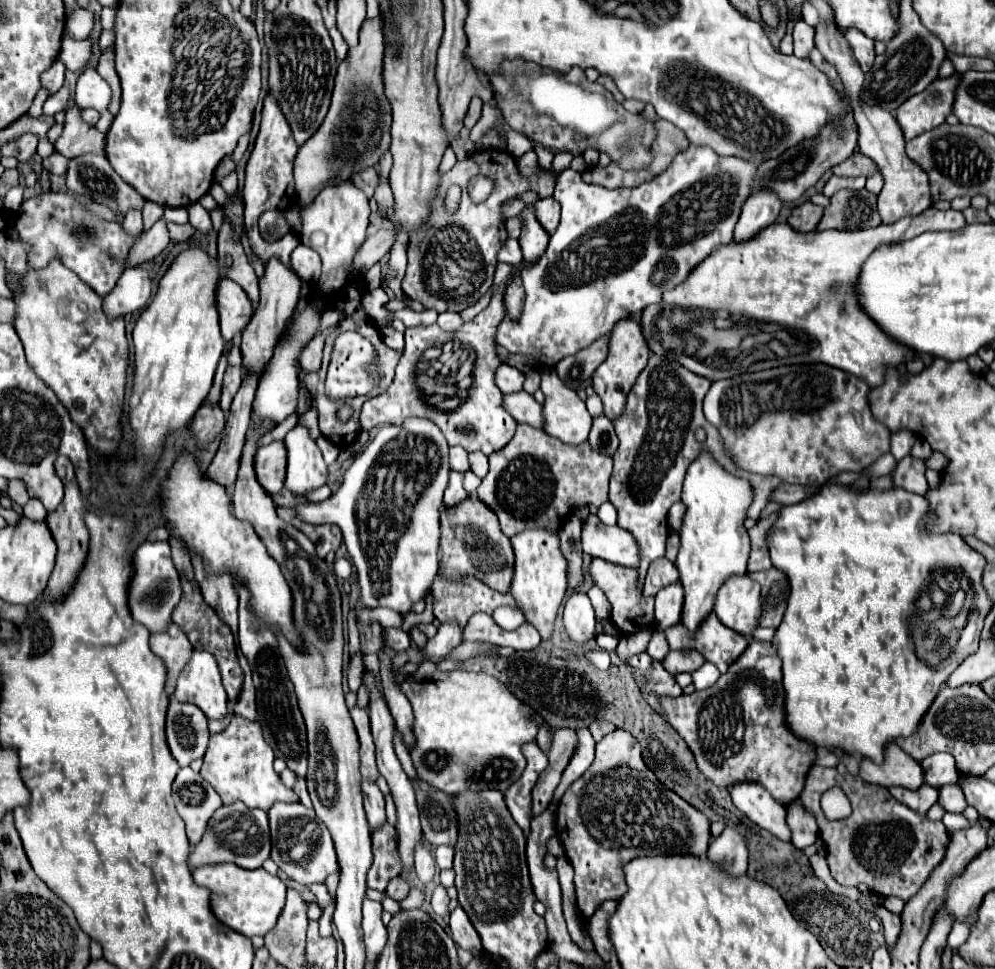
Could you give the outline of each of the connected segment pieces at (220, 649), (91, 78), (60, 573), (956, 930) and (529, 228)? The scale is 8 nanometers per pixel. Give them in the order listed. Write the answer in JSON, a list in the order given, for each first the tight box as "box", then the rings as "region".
[{"box":[173,577,243,707],"region":[[[181,577],[181,589],[183,589],[183,595],[181,595],[179,605],[173,611],[173,621],[185,629],[185,633],[187,633],[187,637],[189,637],[189,641],[191,641],[191,645],[195,649],[205,649],[205,651],[215,655],[219,671],[221,671],[221,677],[223,677],[225,691],[229,695],[229,707],[233,707],[237,703],[237,699],[239,699],[241,689],[243,689],[243,669],[239,665],[233,633],[231,633],[231,629],[225,623],[221,623],[217,613],[203,601],[203,595],[195,587],[195,583],[191,583],[189,579]]]},{"box":[75,67,113,134],"region":[[[87,67],[77,81],[75,103],[79,107],[93,107],[99,111],[100,119],[95,127],[105,134],[113,122],[113,116],[108,111],[109,101],[111,101],[111,89],[107,81],[97,73],[95,67]]]},{"box":[43,457,89,595],"region":[[[61,457],[55,461],[55,469],[65,485],[65,497],[55,511],[47,513],[47,519],[45,519],[53,533],[53,539],[57,543],[57,563],[49,577],[47,591],[43,595],[65,595],[65,591],[69,591],[69,587],[73,587],[73,579],[75,579],[77,571],[81,569],[81,563],[85,563],[85,555],[89,549],[89,533],[87,533],[87,527],[83,521],[85,513],[87,513],[87,499],[81,493],[79,483],[75,479],[75,467],[67,457]]]},{"box":[947,915,978,951],"region":[[[973,915],[969,923],[953,923],[953,929],[951,929],[949,939],[947,939],[947,947],[949,947],[951,951],[957,951],[957,947],[965,941],[965,937],[969,937],[969,929],[971,929],[973,923],[977,922],[977,919],[978,916]]]},{"box":[519,209,549,261],"region":[[[523,209],[519,213],[519,217],[523,217],[523,221],[525,221],[525,225],[521,229],[521,237],[519,237],[519,243],[523,249],[523,259],[537,261],[549,245],[549,233],[537,223],[537,219],[533,219],[533,211]]]}]

